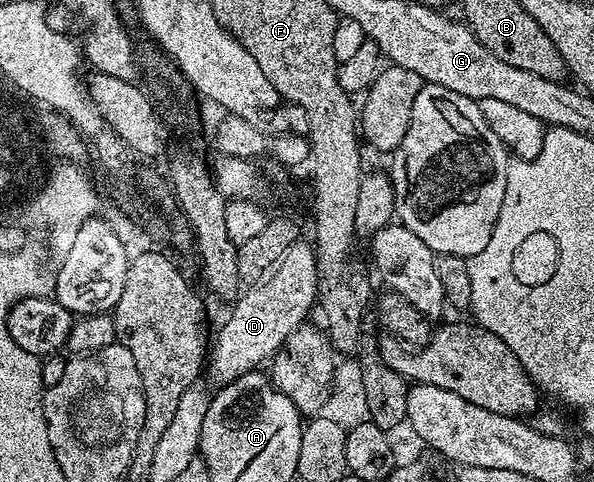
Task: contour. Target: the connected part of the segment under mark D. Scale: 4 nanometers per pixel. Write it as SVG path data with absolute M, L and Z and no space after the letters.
M298 240L293 243L283 254L279 262L267 266L263 274L259 274L257 280L252 281L237 297L233 308L229 312L229 317L225 320L225 325L217 332L217 345L212 345L211 355L207 360L207 376L213 383L214 389L225 387L235 378L243 374L260 369L261 363L268 361L277 355L285 346L285 340L295 329L300 328L302 324L310 319L309 311L314 310L317 304L317 264L316 256L312 245L307 241Z

